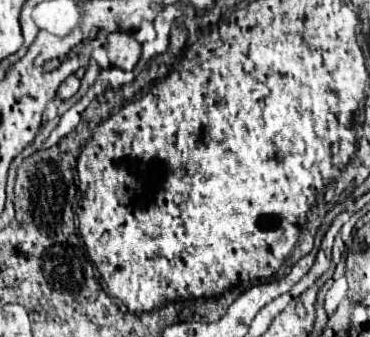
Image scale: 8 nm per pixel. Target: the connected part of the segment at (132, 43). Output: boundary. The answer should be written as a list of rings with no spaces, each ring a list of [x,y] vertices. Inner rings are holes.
[[[128,32],[110,34],[108,42],[106,42],[106,50],[108,50],[110,64],[118,66],[122,70],[132,70],[136,66],[136,62],[140,60],[140,52],[142,52],[140,44]]]

